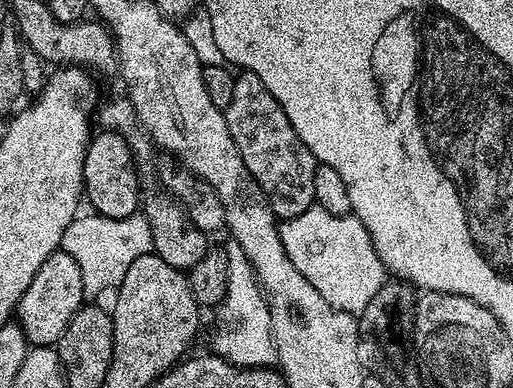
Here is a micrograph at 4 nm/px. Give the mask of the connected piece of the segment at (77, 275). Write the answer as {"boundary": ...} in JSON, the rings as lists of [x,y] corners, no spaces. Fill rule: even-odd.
{"boundary":[[[56,251],[36,270],[36,278],[28,282],[28,288],[20,298],[16,309],[17,323],[21,324],[27,341],[34,346],[54,346],[68,330],[68,322],[84,303],[84,282],[76,259],[64,251]]]}

